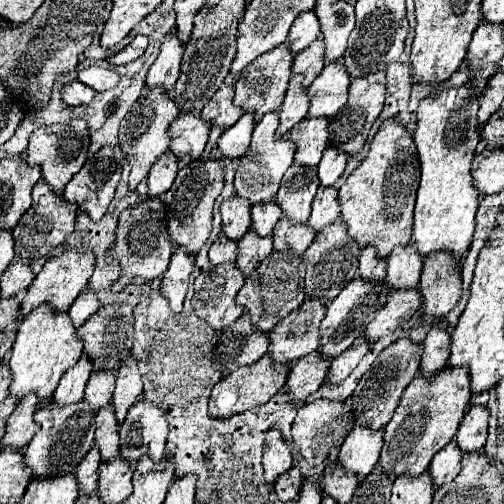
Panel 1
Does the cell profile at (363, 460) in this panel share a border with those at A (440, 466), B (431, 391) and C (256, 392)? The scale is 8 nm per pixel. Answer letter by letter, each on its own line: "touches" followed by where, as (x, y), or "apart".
A: apart
B: touches (381, 447)
C: apart

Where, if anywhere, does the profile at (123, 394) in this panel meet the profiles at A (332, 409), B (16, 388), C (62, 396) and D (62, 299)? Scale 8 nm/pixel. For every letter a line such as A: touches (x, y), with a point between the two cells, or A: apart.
A: apart
B: apart
C: apart
D: apart

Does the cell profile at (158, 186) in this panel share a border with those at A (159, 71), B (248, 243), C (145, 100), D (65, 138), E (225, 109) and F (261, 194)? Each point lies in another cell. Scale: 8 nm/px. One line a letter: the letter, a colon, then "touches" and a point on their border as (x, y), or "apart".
A: apart
B: apart
C: touches (155, 161)
D: apart
E: apart
F: apart

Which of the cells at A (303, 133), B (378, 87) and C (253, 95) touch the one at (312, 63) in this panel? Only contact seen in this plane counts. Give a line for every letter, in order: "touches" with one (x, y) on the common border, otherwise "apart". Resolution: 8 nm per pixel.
A: apart
B: apart
C: touches (291, 64)

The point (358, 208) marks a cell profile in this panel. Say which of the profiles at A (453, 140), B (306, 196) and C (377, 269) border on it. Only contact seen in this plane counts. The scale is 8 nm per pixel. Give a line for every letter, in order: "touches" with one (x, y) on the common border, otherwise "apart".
A: touches (417, 188)
B: apart
C: touches (375, 251)

